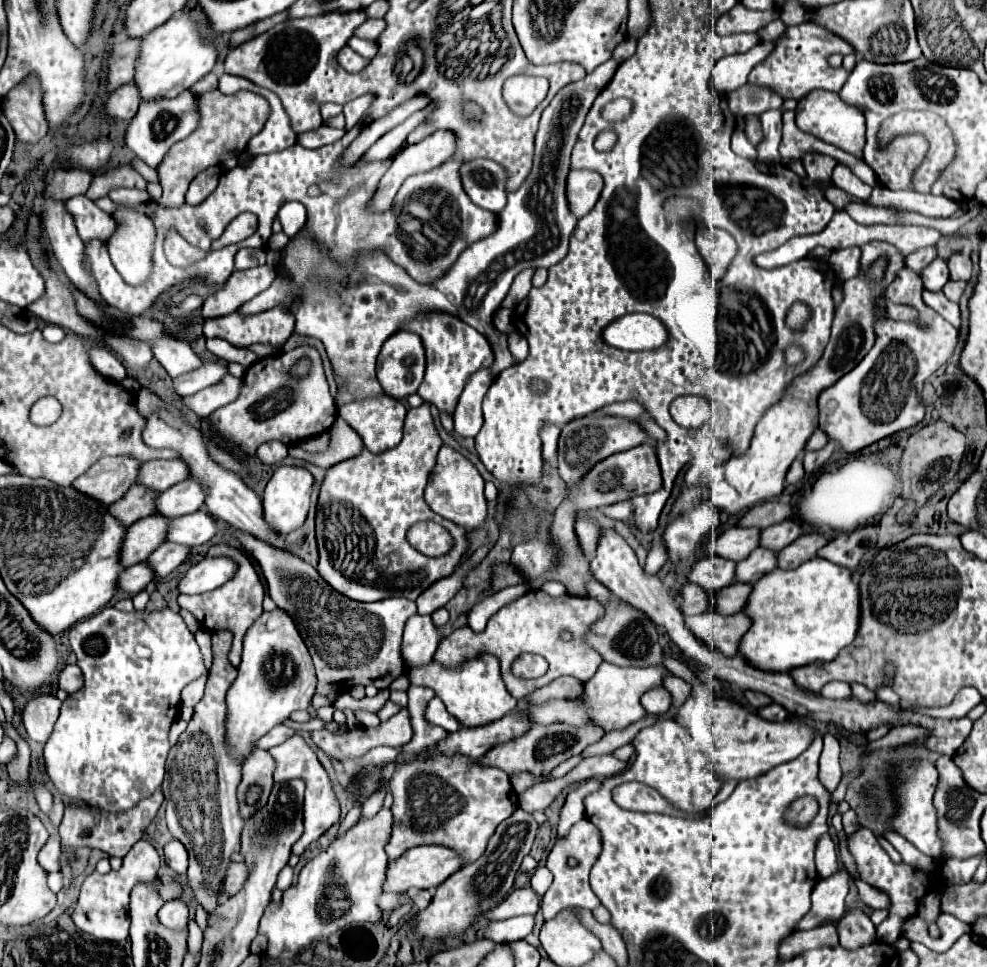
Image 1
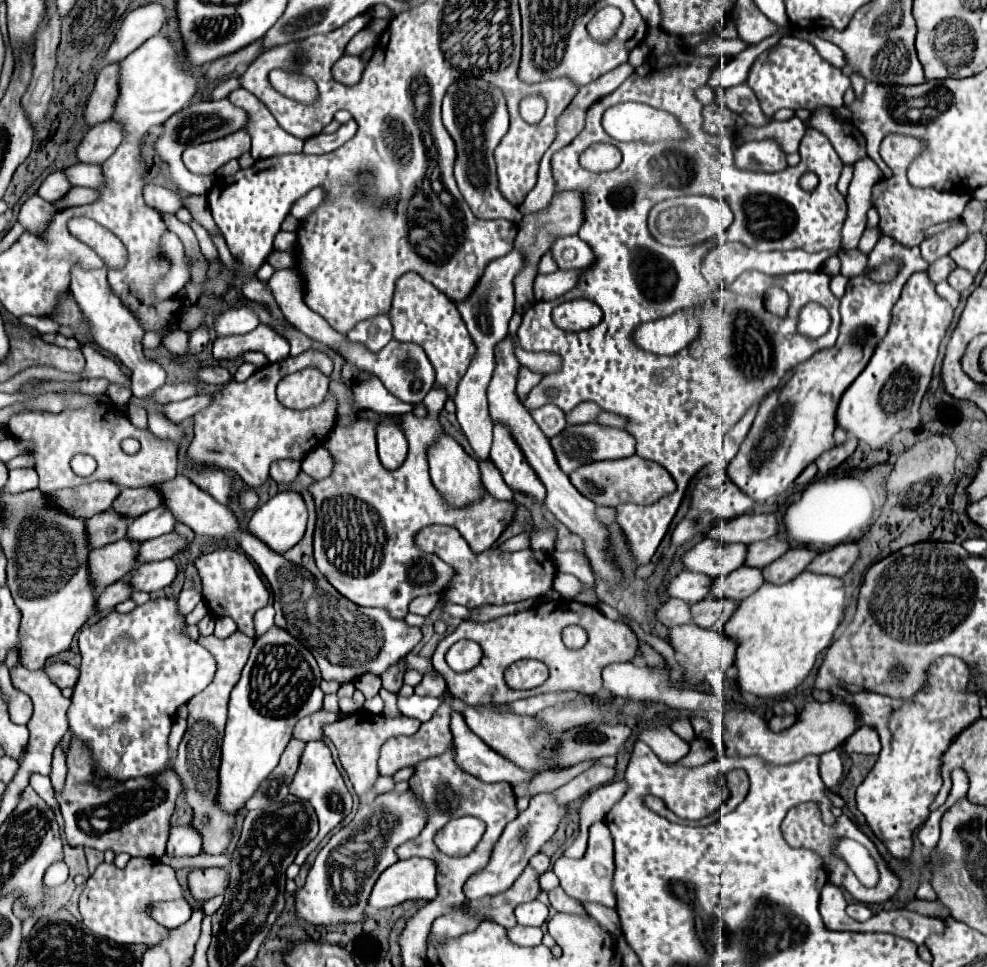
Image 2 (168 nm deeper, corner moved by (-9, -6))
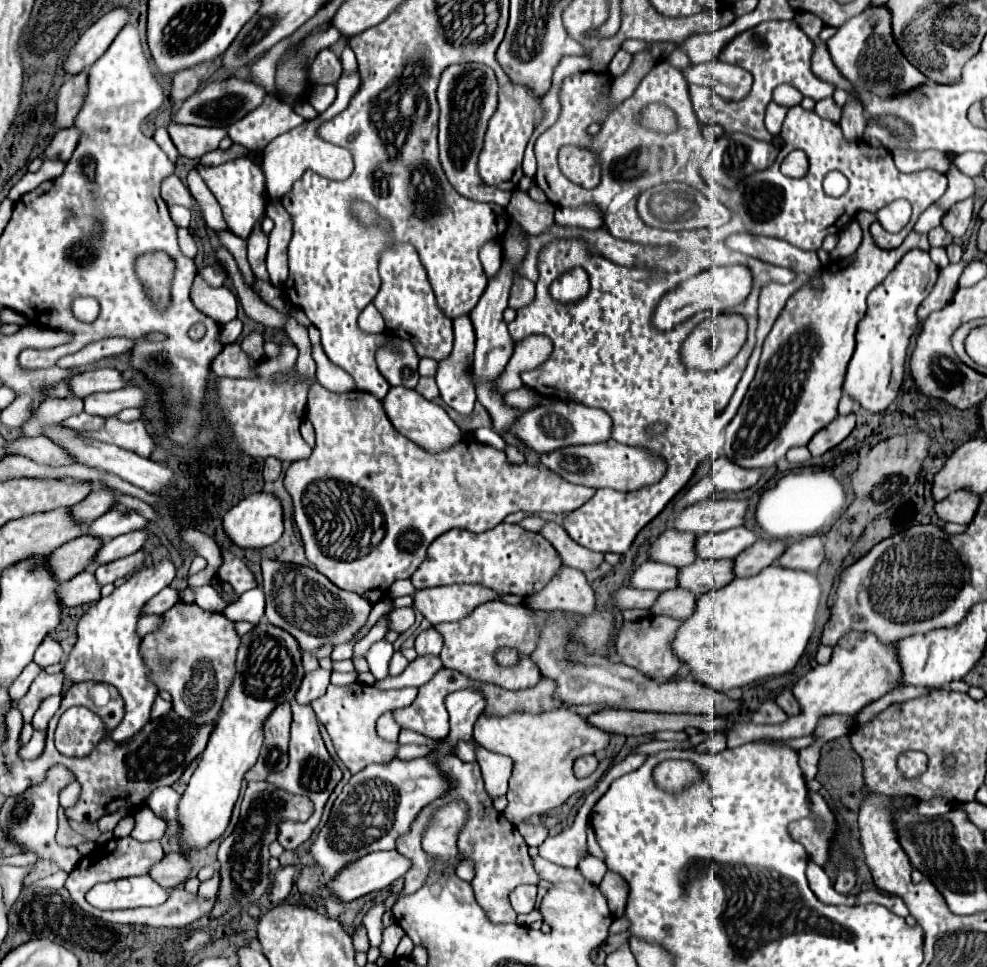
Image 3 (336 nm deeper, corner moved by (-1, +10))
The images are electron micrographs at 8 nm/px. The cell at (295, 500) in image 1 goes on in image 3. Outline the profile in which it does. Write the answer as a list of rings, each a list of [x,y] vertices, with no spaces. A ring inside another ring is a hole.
[[[264,492],[252,494],[226,512],[222,526],[224,526],[226,536],[232,540],[232,544],[236,544],[240,548],[266,548],[266,546],[278,542],[278,538],[284,532],[282,504],[272,494],[264,494]]]

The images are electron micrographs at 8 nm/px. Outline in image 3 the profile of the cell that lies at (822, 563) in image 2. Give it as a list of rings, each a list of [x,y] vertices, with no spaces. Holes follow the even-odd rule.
[[[808,536],[798,542],[790,542],[778,564],[792,570],[816,572],[824,560],[824,542],[820,536]]]

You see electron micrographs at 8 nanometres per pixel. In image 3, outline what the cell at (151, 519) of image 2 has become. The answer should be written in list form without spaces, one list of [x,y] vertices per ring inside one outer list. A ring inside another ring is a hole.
[[[120,506],[118,510],[110,510],[106,514],[102,514],[98,520],[94,520],[86,534],[88,536],[94,536],[94,538],[100,538],[102,542],[104,540],[110,540],[114,536],[120,536],[120,534],[126,534],[126,532],[132,532],[132,530],[142,530],[146,526],[146,518],[128,510],[126,506]]]

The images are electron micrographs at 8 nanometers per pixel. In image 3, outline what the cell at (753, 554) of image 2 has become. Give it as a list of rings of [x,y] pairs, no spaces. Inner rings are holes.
[[[740,526],[728,532],[720,532],[720,534],[698,536],[694,544],[694,552],[696,552],[696,558],[704,558],[704,560],[720,560],[720,558],[732,560],[742,550],[752,546],[756,540],[758,536],[752,530]]]

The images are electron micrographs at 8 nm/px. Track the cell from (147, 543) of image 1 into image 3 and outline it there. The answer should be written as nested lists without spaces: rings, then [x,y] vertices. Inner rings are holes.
[[[78,536],[72,542],[62,544],[54,552],[50,552],[48,558],[48,570],[52,576],[56,576],[56,582],[66,582],[80,574],[88,564],[92,564],[96,556],[96,548],[100,548],[100,540],[92,536]]]

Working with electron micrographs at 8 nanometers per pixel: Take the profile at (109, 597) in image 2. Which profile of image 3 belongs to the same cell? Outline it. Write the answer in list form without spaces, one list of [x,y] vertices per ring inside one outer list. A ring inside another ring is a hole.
[[[80,572],[68,582],[62,582],[56,590],[56,596],[62,602],[62,608],[82,606],[82,604],[94,604],[100,600],[100,586],[90,572]]]

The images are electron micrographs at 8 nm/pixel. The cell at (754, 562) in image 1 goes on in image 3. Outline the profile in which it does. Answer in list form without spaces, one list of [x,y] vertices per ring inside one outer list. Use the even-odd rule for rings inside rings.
[[[696,560],[686,568],[680,568],[678,586],[700,596],[714,588],[722,588],[734,578],[732,560]]]

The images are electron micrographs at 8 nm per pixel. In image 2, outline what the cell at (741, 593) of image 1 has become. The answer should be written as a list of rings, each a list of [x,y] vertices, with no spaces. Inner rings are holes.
[[[708,594],[706,600],[700,600],[698,604],[692,606],[692,616],[694,616],[694,624],[700,624],[702,628],[722,628],[730,616],[736,612],[740,602],[736,600],[718,600],[716,596]]]

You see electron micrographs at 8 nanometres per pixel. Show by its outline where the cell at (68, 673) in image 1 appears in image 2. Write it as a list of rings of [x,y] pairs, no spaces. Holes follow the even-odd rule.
[[[56,662],[48,668],[44,668],[44,672],[50,676],[50,680],[58,686],[58,688],[74,688],[76,686],[76,678],[80,676],[80,670],[70,666],[70,664],[62,664]]]

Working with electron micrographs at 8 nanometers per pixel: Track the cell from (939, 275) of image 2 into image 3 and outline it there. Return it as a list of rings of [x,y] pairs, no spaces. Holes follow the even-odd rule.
[[[942,226],[928,232],[928,240],[930,240],[930,246],[948,246],[948,244],[952,244],[952,236],[948,236],[948,232],[944,232]]]

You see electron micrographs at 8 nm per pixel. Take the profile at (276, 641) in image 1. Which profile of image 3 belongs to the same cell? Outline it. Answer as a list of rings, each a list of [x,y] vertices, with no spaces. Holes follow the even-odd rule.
[[[260,620],[250,634],[242,636],[236,660],[236,678],[222,704],[222,716],[218,718],[202,760],[178,802],[178,838],[184,856],[206,848],[228,828],[242,778],[246,770],[256,764],[264,742],[262,724],[276,704],[294,698],[302,678],[304,668],[300,646],[292,636],[288,636],[286,630]]]

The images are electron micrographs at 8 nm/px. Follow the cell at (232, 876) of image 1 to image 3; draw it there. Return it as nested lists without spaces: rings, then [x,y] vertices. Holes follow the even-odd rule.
[[[180,852],[164,854],[160,862],[156,862],[148,876],[166,890],[176,888],[180,882],[186,882],[190,874],[190,862]]]

